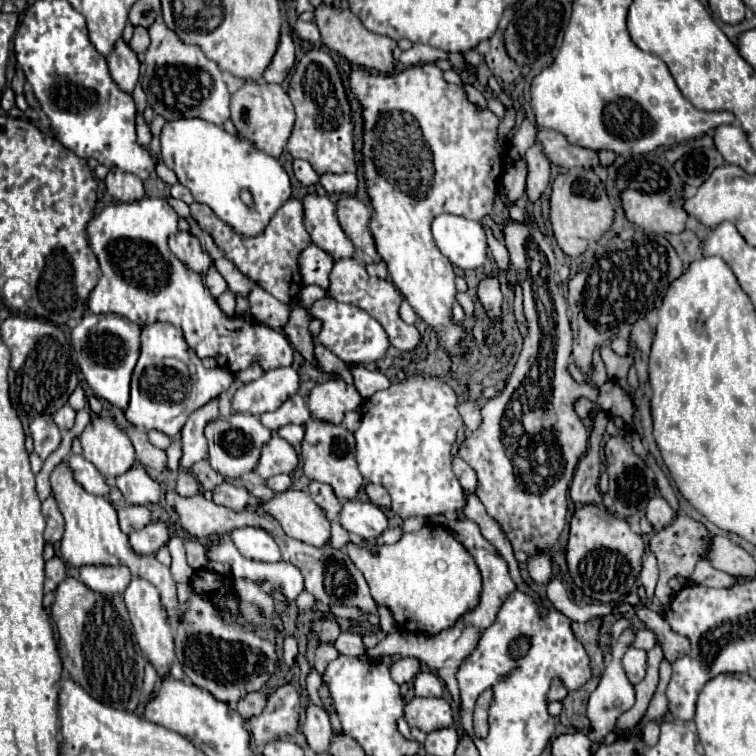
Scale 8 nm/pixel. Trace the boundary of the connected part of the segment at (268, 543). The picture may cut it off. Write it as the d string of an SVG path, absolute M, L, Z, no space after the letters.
M237 528L231 532L231 540L237 550L249 560L279 562L281 552L277 542L263 528Z

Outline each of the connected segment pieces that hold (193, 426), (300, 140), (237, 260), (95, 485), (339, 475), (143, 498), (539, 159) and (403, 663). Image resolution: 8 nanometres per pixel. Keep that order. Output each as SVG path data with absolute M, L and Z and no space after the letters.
M211 400L211 404L207 404L207 408L199 408L199 412L193 412L187 420L187 424L181 430L181 460L179 466L189 472L191 466L197 460L203 460L207 456L207 442L203 440L203 428L207 424L207 420L213 420L215 416L219 416L219 408L217 408L217 400Z
M309 50L303 54L289 80L289 98L295 106L295 112L311 112L311 118L297 116L293 132L285 144L285 152L289 152L293 158L307 160L317 174L355 172L351 108L335 62L327 52Z
M287 200L277 212L275 216L269 220L267 228L257 234L257 236L243 236L237 234L229 224L225 224L207 204L199 204L193 202L191 204L191 214L197 218L199 226L203 230L207 230L215 244L225 252L225 256L247 276L251 278L255 284L259 284L261 288L265 288L271 296L275 296L279 302L289 302L293 300L303 282L301 282L301 274L299 274L299 266L297 266L297 258L301 254L301 250L305 246L309 246L311 238L303 226L303 204L299 200Z
M67 456L67 462L71 464L71 470L73 470L73 476L75 480L91 494L95 496L107 496L111 492L111 486L107 484L105 476L89 462L85 460L83 456Z
M309 418L305 424L305 438L301 442L301 458L303 458L303 472L311 480L319 480L331 484L335 496L339 500L351 500L363 488L365 480L355 462L355 438L343 426L327 424L317 418Z
M139 462L117 476L117 488L123 492L127 504L157 504L161 496L159 482L151 478Z
M539 142L527 150L525 158L527 158L527 166L529 166L527 198L529 198L529 202L535 202L549 182L549 174L551 174L549 160L547 160L547 156L543 152L543 146Z
M401 658L391 666L391 677L398 685L410 682L419 672L420 662L416 658Z

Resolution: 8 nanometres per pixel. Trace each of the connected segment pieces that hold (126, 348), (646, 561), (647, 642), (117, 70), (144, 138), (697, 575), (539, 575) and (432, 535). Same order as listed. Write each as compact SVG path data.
M87 314L71 330L71 344L87 384L99 398L119 408L129 404L129 380L139 358L139 334L141 328L119 314Z
M647 552L645 558L643 558L641 584L647 590L647 600L653 600L653 592L655 592L655 584L657 584L657 560L651 552Z
M639 628L639 630L635 630L635 640L631 642L631 646L649 652L655 644L657 644L657 640L655 640L655 636L653 636L651 630L647 630L647 628Z
M119 38L113 46L113 50L107 54L107 64L109 64L109 72L111 72L111 78L115 80L115 84L131 94L139 80L141 66L139 66L137 54L123 38Z
M137 112L137 136L139 136L139 144L143 144L147 148L149 140L151 140L151 130L141 112Z
M707 560L699 562L699 568L693 572L691 576L693 584L701 584L701 586L713 586L713 588L723 588L723 586L731 586L735 582L733 576L713 568Z
M531 556L527 560L527 570L537 584L547 584L551 580L551 562L545 556Z
M425 524L417 532L405 532L395 544L347 542L349 558L361 568L379 606L391 610L397 626L413 634L439 634L463 612L475 606L481 592L479 568L469 552L443 528Z

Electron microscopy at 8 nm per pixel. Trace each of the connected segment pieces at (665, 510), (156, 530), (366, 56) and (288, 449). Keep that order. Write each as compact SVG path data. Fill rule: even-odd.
M655 496L655 498L649 500L649 504L647 504L647 520L653 526L653 530L665 528L667 524L671 524L673 518L675 518L673 508L661 496Z
M151 520L141 530L129 534L131 548L137 554L155 554L169 540L169 524L165 520Z
M321 4L315 8L315 24L321 32L321 42L333 50L345 56L349 62L367 68L367 70L377 70L377 72L391 72L393 70L393 56L391 50L397 46L395 40L387 36L379 36L363 26L363 22L351 12L351 10L341 10L331 4Z
M273 434L271 440L261 448L261 458L255 466L255 474L261 476L263 480L267 480L279 472L291 474L295 466L297 466L295 448L289 442L285 442L283 438L279 438L277 434Z

